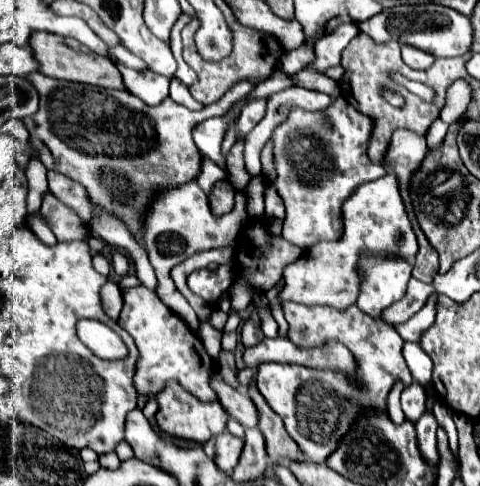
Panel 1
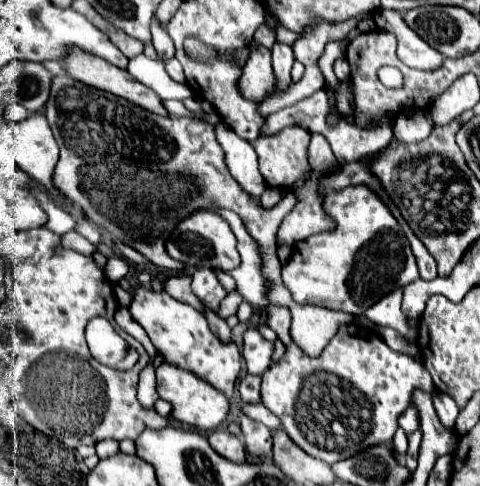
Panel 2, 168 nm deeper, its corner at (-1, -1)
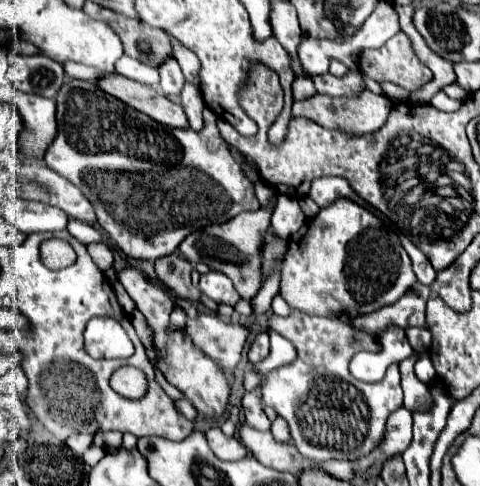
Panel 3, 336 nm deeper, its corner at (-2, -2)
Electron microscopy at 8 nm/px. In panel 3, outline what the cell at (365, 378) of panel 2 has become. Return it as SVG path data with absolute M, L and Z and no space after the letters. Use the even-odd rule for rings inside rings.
M300 311L290 313L288 317L280 315L270 315L268 327L286 337L294 347L296 347L296 359L288 365L282 365L274 371L270 371L262 383L262 399L268 407L272 407L280 417L288 421L292 441L296 449L312 461L330 461L330 459L340 459L340 461L358 461L372 453L380 441L384 439L384 429L386 429L386 419L390 413L402 407L402 389L400 389L400 373L398 365L390 365L386 371L386 377L378 383L364 383L352 377L348 365L350 359L358 351L380 351L382 345L378 337L370 333L362 333L346 323L334 321L330 317L312 317Z

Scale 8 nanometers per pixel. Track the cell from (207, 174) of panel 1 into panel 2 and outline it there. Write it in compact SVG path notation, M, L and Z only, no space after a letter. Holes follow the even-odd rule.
M221 210L219 214L229 222L229 226L233 228L237 242L239 242L237 248L239 248L239 254L241 254L241 264L235 270L229 271L229 274L235 278L237 288L247 302L251 302L255 308L265 308L269 304L269 300L267 300L269 284L267 284L267 280L261 272L263 260L261 260L259 244L245 230L241 218L235 212Z

